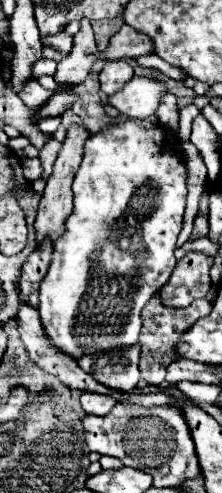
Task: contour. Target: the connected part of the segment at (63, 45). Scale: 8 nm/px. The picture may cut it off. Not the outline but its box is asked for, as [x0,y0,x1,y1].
[42,32,72,54]

